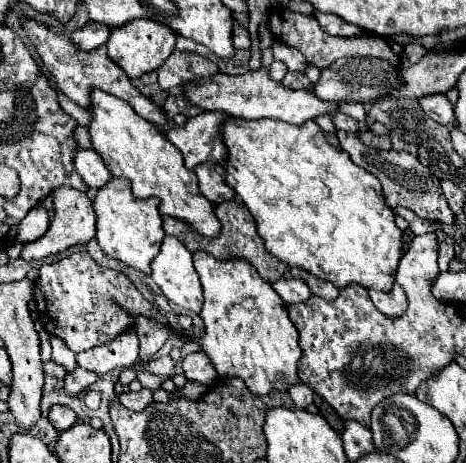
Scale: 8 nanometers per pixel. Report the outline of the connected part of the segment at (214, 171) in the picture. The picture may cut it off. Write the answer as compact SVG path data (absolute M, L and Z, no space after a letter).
M206 161L200 163L196 169L198 175L198 183L200 183L200 193L214 205L232 199L234 191L222 181L224 179L224 165L222 163L214 163L214 161Z

